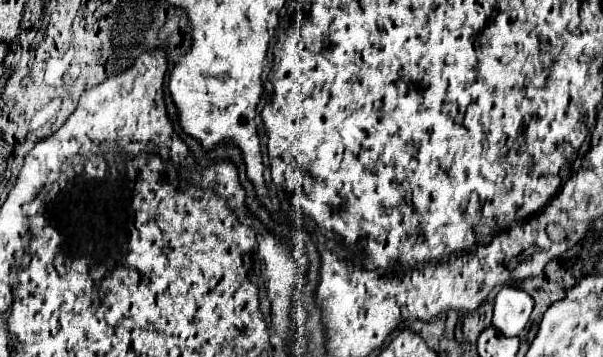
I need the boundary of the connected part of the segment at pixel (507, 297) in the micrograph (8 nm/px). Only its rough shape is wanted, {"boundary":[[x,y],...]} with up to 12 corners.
{"boundary":[[504,286],[494,298],[494,328],[518,336],[532,296]]}

